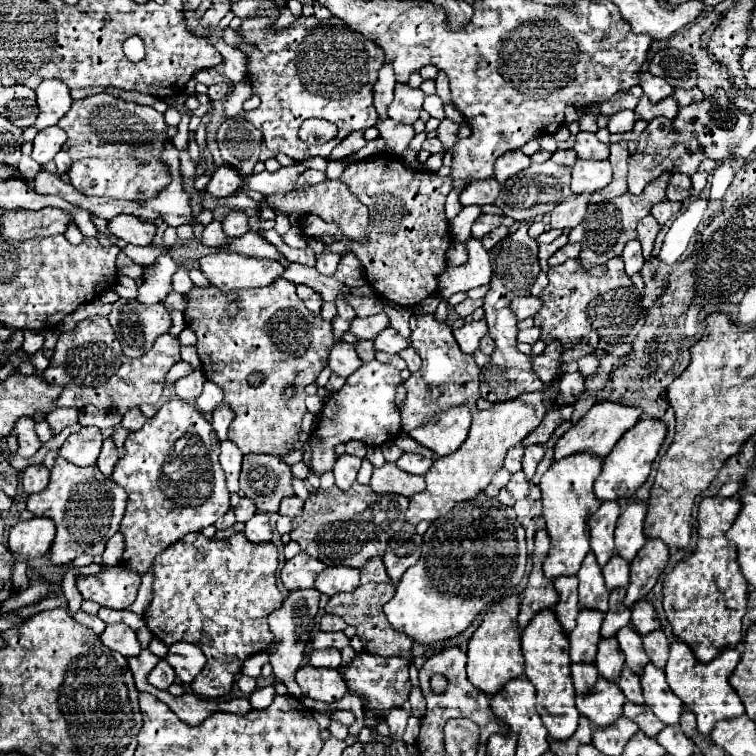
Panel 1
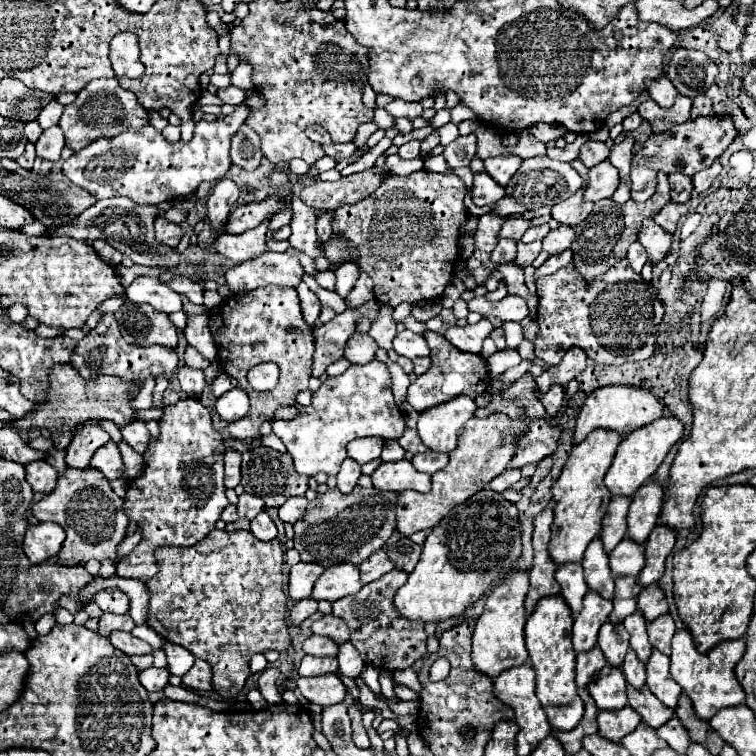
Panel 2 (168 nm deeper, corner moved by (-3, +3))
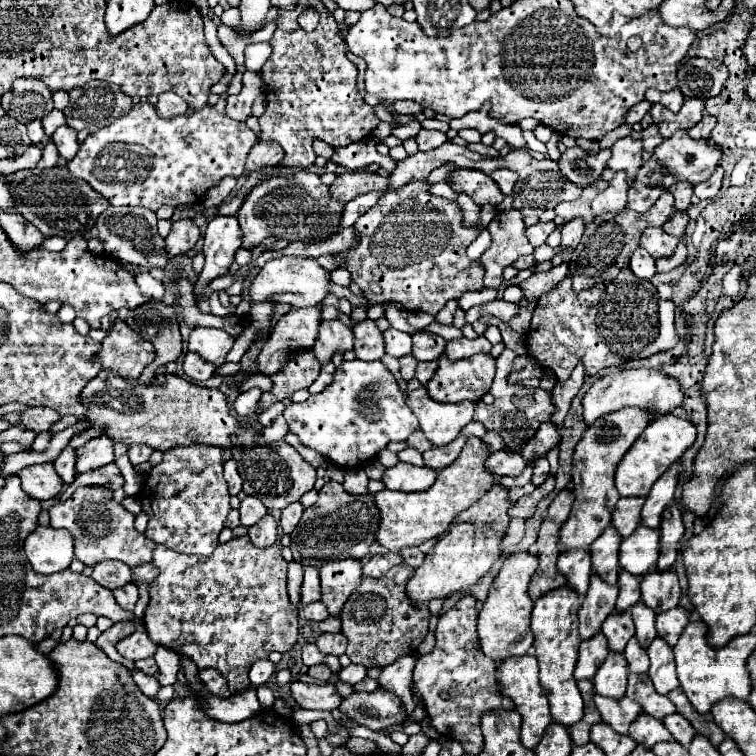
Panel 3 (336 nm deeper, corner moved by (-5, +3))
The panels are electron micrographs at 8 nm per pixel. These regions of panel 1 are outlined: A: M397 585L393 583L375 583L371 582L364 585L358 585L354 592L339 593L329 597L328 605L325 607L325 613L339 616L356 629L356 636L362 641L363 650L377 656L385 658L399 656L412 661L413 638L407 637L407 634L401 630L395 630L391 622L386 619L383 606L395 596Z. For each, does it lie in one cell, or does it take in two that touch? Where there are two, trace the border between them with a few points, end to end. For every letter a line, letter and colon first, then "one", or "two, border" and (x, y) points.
A: one

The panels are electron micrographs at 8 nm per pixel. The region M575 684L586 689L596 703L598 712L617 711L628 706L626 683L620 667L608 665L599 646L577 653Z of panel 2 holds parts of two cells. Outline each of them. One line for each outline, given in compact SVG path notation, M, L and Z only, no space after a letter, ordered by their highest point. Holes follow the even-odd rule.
M599 646L592 651L577 653L575 684L580 689L586 689L587 684L599 676L599 671L608 665Z
M610 665L601 669L599 676L596 676L594 681L589 682L586 687L596 703L598 712L617 711L628 706L627 689L628 684L620 667Z

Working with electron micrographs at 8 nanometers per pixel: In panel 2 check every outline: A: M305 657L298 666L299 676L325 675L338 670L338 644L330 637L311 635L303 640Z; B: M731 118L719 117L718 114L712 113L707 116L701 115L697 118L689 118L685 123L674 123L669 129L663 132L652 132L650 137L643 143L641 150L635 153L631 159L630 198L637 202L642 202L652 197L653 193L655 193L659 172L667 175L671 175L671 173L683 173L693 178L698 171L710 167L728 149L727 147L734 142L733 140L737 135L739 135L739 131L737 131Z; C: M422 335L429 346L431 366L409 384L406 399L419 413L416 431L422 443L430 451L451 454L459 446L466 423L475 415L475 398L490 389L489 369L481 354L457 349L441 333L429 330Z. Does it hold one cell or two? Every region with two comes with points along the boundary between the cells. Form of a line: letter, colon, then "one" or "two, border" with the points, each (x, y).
A: two, border (305, 654), (320, 655), (335, 657)
B: one
C: two, border (474, 400), (466, 394), (460, 394), (431, 406), (419, 414)

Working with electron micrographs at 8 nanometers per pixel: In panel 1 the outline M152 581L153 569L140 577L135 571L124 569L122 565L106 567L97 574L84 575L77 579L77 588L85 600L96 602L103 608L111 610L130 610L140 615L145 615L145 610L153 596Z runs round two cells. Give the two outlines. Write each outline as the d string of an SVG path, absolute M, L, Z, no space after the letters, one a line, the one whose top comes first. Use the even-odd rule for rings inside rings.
M122 565L106 567L97 574L77 579L77 588L85 600L111 610L130 610L135 602L141 577Z
M150 569L149 572L146 572L146 574L143 574L143 577L141 577L137 598L135 602L132 603L132 606L130 606L130 611L143 616L145 615L145 610L149 606L153 596L152 581L154 581L154 573L153 569Z

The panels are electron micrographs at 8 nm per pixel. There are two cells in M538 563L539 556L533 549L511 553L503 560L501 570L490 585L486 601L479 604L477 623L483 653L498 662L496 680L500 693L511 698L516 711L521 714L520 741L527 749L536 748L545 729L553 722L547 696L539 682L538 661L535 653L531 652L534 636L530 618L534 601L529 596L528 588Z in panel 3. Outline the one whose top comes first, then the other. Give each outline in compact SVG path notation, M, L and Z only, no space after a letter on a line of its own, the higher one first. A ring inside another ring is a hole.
M533 549L511 553L503 560L501 570L493 579L486 601L479 604L477 627L481 649L495 662L521 657L532 651L534 636L530 618L534 601L529 596L528 588L538 563L539 556Z
M531 652L521 657L509 657L498 662L496 680L500 693L511 698L516 711L521 714L522 725L520 741L527 749L534 749L542 739L545 729L553 722L547 696L542 691L539 682L539 668L535 653Z

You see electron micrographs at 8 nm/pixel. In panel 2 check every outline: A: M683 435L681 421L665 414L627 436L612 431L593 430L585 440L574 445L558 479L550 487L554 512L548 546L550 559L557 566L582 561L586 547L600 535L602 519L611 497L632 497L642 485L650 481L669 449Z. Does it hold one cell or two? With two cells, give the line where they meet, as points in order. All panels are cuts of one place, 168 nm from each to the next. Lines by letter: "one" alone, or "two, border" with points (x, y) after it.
A: two, border (624, 436), (618, 443), (614, 457), (603, 477), (604, 486), (612, 495)

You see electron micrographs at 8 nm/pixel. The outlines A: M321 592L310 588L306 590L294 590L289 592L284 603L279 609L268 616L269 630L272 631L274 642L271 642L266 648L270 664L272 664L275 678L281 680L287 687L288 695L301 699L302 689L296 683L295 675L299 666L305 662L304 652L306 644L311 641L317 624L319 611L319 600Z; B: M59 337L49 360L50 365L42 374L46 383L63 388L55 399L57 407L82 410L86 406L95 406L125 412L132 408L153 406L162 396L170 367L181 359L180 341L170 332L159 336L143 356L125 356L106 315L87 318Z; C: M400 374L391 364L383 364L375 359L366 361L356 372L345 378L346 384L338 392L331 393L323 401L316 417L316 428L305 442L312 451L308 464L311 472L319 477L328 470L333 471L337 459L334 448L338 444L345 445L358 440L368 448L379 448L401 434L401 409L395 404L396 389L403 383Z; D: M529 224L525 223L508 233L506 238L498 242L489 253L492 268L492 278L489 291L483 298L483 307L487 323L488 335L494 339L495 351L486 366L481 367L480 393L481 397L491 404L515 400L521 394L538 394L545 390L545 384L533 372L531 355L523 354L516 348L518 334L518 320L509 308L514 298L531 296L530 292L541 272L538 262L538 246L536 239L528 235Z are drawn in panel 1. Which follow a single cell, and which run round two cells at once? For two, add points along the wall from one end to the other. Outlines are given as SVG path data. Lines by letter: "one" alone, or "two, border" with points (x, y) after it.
A: one
B: one
C: one
D: one

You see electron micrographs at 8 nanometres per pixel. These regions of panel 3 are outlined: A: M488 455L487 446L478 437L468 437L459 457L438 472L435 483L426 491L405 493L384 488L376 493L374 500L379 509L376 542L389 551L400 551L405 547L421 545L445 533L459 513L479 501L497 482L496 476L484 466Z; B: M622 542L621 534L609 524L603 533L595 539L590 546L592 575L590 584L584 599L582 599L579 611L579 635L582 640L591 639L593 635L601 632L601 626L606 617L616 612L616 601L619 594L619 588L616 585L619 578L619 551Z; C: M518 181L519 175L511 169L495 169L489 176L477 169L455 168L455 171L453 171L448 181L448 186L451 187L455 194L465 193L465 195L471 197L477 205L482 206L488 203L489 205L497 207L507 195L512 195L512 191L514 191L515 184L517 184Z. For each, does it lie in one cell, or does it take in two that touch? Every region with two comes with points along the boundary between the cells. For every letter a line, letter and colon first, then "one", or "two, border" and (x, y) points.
A: one
B: two, border (592, 572), (594, 571), (601, 578), (615, 585)
C: two, border (490, 175), (494, 183), (506, 195)

